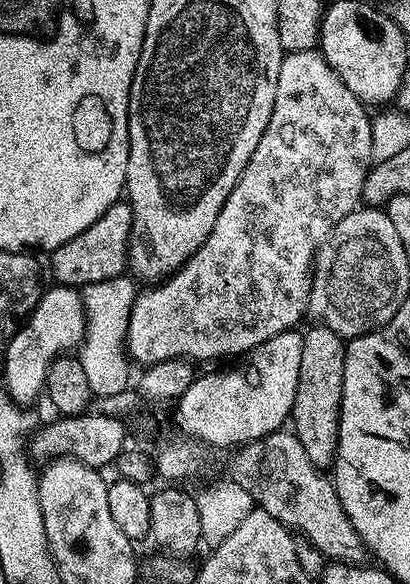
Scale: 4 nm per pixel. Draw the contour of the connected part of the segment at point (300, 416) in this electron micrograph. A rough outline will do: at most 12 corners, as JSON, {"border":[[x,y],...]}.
{"border":[[303,335],[291,423],[315,462],[339,444],[346,340]]}

